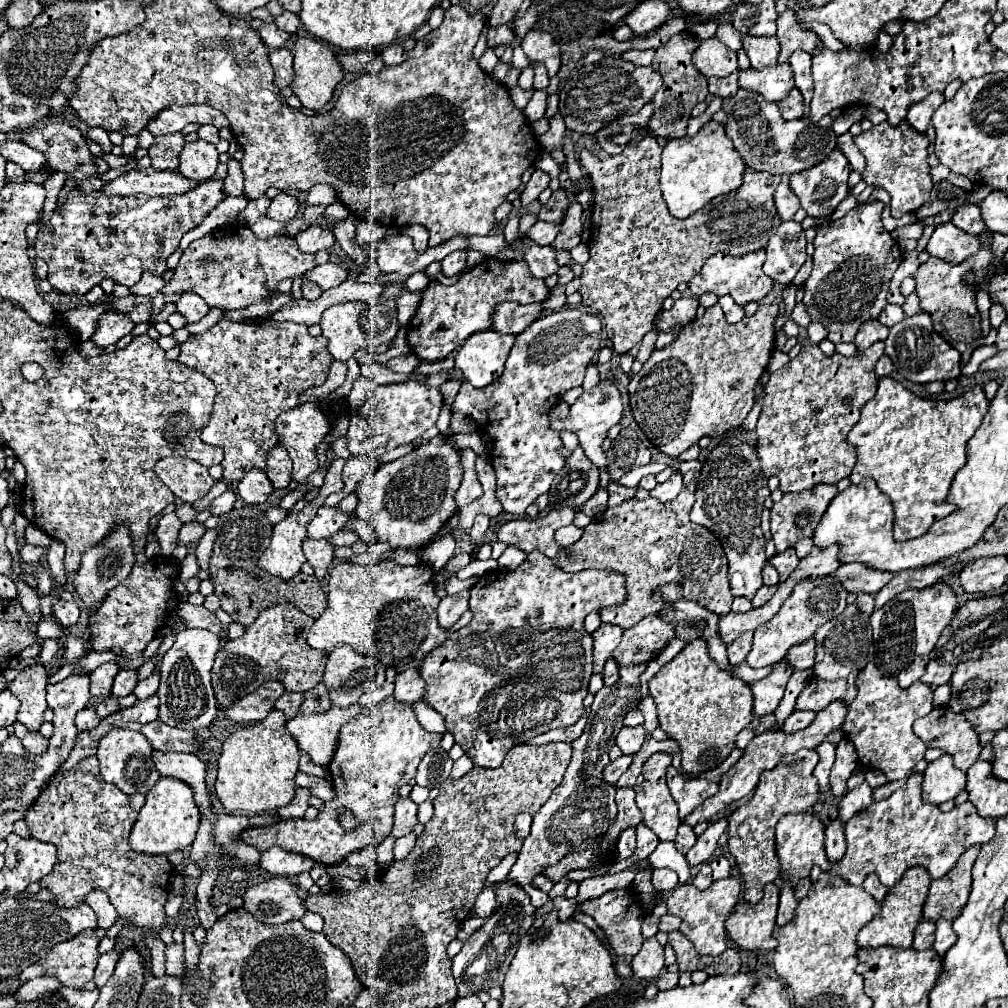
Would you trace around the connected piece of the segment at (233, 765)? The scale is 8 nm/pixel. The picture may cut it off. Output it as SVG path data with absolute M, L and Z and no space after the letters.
M272 710L266 720L236 730L222 748L222 754L218 758L218 778L216 778L216 796L220 804L234 814L256 814L256 812L270 812L278 810L280 806L288 806L294 800L296 794L296 774L298 774L298 760L300 760L300 750L296 746L296 740L292 734L288 734L286 728L286 718L278 710Z

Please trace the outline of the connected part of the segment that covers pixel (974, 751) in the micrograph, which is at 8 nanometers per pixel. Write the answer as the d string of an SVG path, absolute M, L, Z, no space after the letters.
M948 706L934 708L930 714L914 722L914 734L928 746L940 748L954 758L954 766L966 772L980 756L980 740L962 714L954 714Z

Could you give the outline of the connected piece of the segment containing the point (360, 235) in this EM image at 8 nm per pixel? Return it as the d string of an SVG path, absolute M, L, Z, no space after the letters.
M360 220L356 224L356 242L360 246L366 246L366 244L374 244L378 242L382 236L386 234L386 228L382 224L376 224L372 220Z

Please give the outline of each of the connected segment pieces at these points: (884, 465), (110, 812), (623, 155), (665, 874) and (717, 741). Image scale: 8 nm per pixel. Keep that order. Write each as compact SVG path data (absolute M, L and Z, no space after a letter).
M882 376L878 382L876 396L862 408L858 424L848 434L848 442L856 446L858 460L852 470L850 482L860 484L862 478L872 478L878 488L890 496L896 518L894 518L894 538L904 542L918 538L928 532L928 528L952 512L952 504L944 502L954 474L966 462L966 442L974 436L982 418L988 410L986 394L980 386L974 386L968 394L954 400L926 400L912 394L904 384L890 376Z
M96 756L82 760L76 768L48 782L24 820L32 838L58 848L54 870L40 880L44 888L54 892L58 906L78 906L90 890L102 888L110 894L116 912L130 918L130 924L154 928L148 932L156 932L166 924L164 902L168 898L172 866L166 856L138 854L128 846L136 818L138 812L130 808L128 796L100 778Z
M646 136L640 144L624 148L618 156L596 156L590 150L580 152L580 164L586 168L588 178L594 188L594 208L592 208L592 240L590 240L590 260L584 264L584 272L580 276L580 294L582 304L590 306L598 312L608 338L614 344L614 352L626 354L632 346L636 346L646 332L652 330L652 322L656 314L662 310L662 302L678 288L682 282L690 282L696 276L704 262L718 254L742 256L746 252L756 252L766 246L770 236L780 226L780 216L774 206L774 190L782 182L768 172L744 170L744 184L740 190L732 194L724 194L716 202L710 202L700 214L692 218L678 220L674 218L660 192L660 154L662 146L656 138Z
M654 870L652 874L652 884L660 892L670 892L678 884L678 874L674 870Z
M702 638L692 640L686 648L648 682L650 696L658 706L660 728L678 742L682 768L686 774L702 774L720 766L734 750L734 738L744 730L752 714L752 690L740 678L734 678L708 656Z

